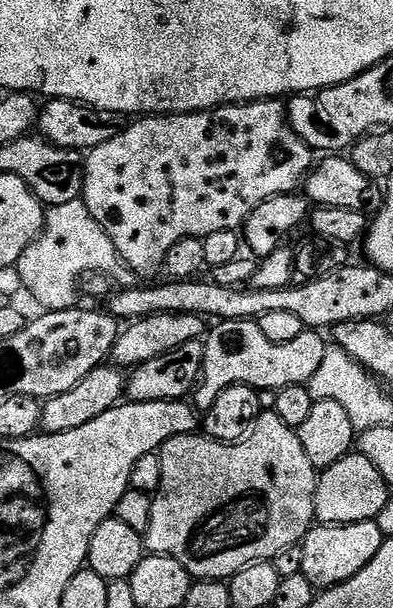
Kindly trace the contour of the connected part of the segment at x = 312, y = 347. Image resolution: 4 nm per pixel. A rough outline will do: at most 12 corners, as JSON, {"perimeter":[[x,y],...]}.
{"perimeter":[[258,320],[219,321],[193,394],[208,411],[226,389],[306,385],[328,342],[273,343]]}

